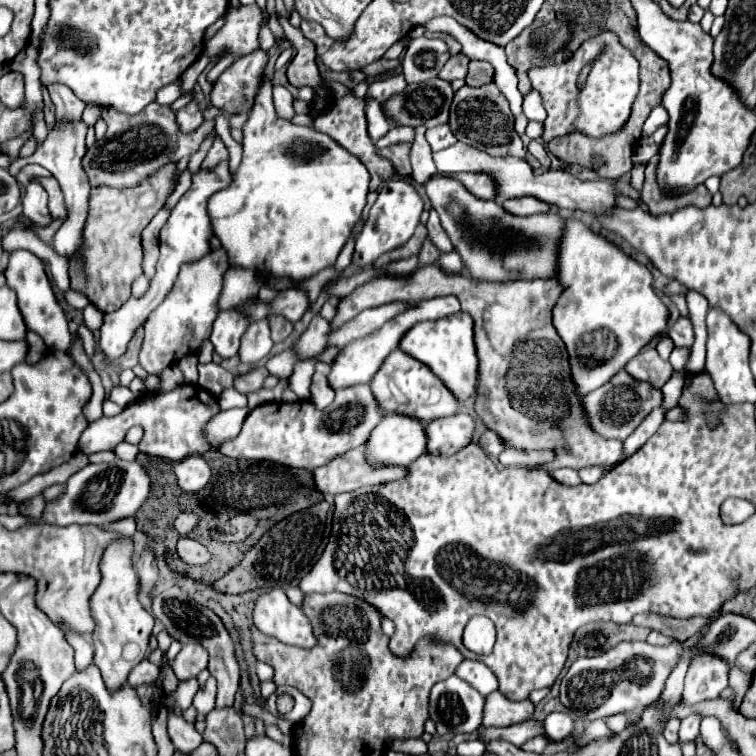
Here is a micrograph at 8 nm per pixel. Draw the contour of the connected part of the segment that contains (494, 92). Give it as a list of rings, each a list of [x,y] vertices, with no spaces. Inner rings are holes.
[[[489,82],[485,86],[479,88],[471,88],[471,86],[463,86],[455,92],[453,104],[451,104],[451,120],[449,126],[453,130],[453,134],[457,136],[457,140],[475,146],[483,152],[487,152],[489,156],[515,156],[525,160],[525,146],[519,138],[519,134],[515,134],[513,130],[513,114],[509,110],[509,102],[507,98],[501,94],[501,90],[495,86],[495,82]]]

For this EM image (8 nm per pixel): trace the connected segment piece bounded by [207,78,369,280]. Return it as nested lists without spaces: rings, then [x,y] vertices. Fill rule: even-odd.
[[[267,78],[267,84],[263,84],[263,88],[259,88],[259,96],[255,100],[255,108],[251,110],[251,116],[243,128],[243,162],[237,170],[237,174],[233,176],[233,182],[229,188],[225,188],[223,192],[217,192],[215,196],[211,196],[209,200],[209,216],[213,222],[213,232],[215,236],[221,240],[227,256],[229,256],[229,264],[233,268],[251,268],[257,270],[261,274],[273,274],[273,276],[289,276],[293,280],[303,280],[303,278],[311,278],[315,276],[319,270],[333,266],[333,262],[337,260],[343,244],[347,242],[353,224],[361,218],[361,210],[365,206],[365,196],[369,192],[369,172],[367,168],[363,168],[363,164],[359,164],[359,160],[355,160],[355,156],[351,156],[343,146],[335,144],[335,140],[331,140],[327,134],[315,132],[315,128],[307,128],[307,126],[295,126],[289,120],[283,120],[275,114],[273,110],[273,100],[271,100],[271,80]]]

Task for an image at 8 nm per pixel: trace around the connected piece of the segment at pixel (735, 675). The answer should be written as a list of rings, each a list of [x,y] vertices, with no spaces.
[[[737,666],[731,668],[731,672],[729,672],[729,688],[735,692],[735,698],[731,700],[735,708],[741,706],[741,700],[743,700],[747,688],[749,688],[749,682],[751,682],[751,674],[743,672],[743,670],[737,668]]]

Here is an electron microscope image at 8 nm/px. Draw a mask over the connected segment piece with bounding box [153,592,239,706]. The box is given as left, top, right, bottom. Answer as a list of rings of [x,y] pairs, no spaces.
[[[161,592],[153,598],[153,614],[155,614],[155,618],[159,618],[165,624],[171,638],[179,640],[181,644],[201,642],[209,650],[209,672],[217,678],[217,684],[219,684],[217,706],[231,706],[233,696],[239,686],[239,664],[237,664],[237,656],[235,656],[235,644],[233,644],[225,624],[221,622],[221,618],[211,608],[201,606],[199,602],[195,602],[191,598],[177,598],[177,596],[173,596],[173,592],[171,594]]]

